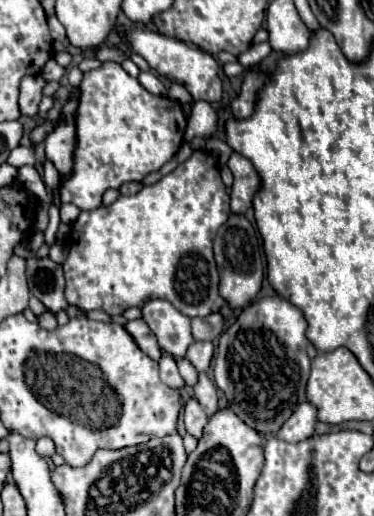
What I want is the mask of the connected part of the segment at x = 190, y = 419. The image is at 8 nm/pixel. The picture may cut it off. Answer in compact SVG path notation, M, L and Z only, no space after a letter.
M189 399L189 401L185 403L185 429L187 429L187 433L191 433L193 437L199 439L205 423L207 423L205 411L203 411L201 405L197 403L197 399Z

